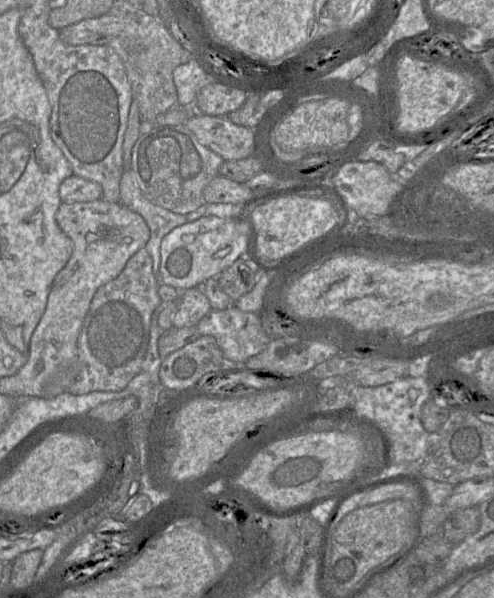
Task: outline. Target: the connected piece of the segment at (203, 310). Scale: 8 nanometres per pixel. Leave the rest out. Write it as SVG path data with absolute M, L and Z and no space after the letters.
M202 285L180 291L180 304L173 315L173 327L196 326L211 310L209 300L202 292Z

